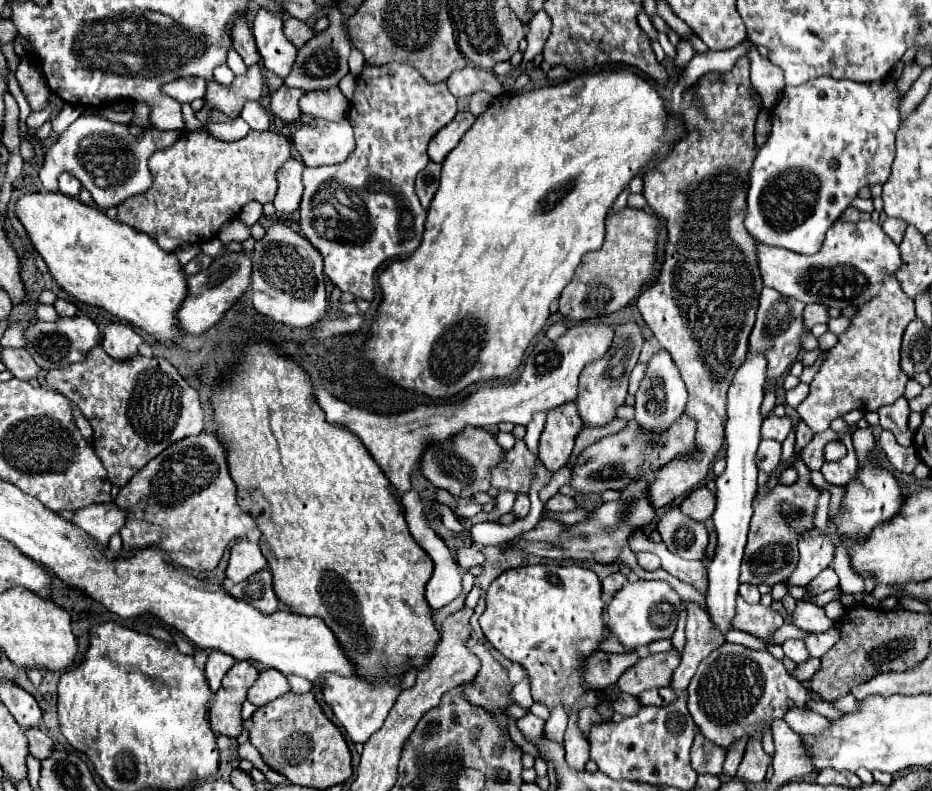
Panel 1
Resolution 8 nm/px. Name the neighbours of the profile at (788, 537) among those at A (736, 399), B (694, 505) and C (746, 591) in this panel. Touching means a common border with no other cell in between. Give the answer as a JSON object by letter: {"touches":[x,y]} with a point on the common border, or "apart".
{"A":{"touches":[746,539]},"B":"apart","C":{"touches":[750,582]}}

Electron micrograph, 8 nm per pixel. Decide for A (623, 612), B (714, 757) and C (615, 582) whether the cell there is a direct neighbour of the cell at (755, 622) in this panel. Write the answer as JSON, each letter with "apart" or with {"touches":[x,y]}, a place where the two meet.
{"A":"apart","B":"apart","C":"apart"}

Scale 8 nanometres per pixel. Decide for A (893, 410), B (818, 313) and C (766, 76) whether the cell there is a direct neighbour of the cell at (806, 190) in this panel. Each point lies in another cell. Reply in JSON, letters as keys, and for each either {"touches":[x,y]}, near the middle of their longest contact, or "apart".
{"A":"apart","B":"apart","C":{"touches":[779,99]}}

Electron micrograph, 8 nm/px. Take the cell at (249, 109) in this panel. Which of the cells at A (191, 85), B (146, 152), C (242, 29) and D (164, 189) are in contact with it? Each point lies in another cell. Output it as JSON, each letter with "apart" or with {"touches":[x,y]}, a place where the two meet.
{"A":"apart","B":"apart","C":"apart","D":{"touches":[261,130]}}

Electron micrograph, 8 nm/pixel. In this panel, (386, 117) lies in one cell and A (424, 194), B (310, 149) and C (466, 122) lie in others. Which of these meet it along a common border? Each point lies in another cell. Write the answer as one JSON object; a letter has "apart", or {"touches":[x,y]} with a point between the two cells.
{"A":{"touches":[414,187]},"B":{"touches":[347,157]},"C":{"touches":[437,132]}}

